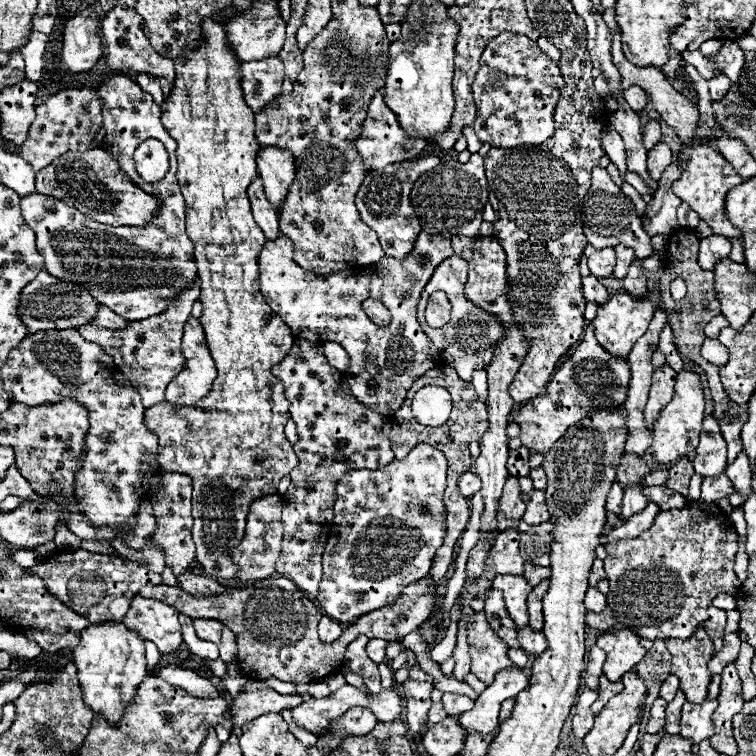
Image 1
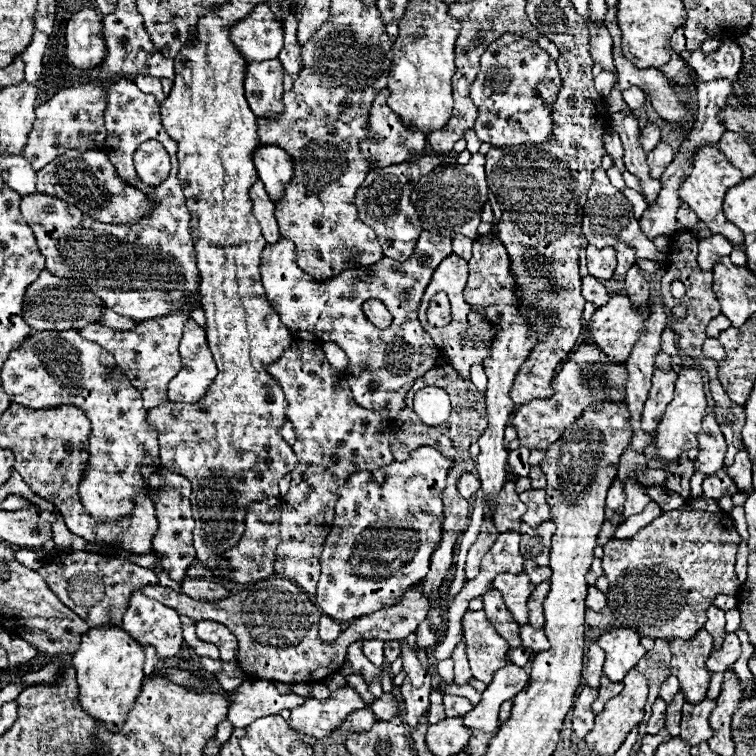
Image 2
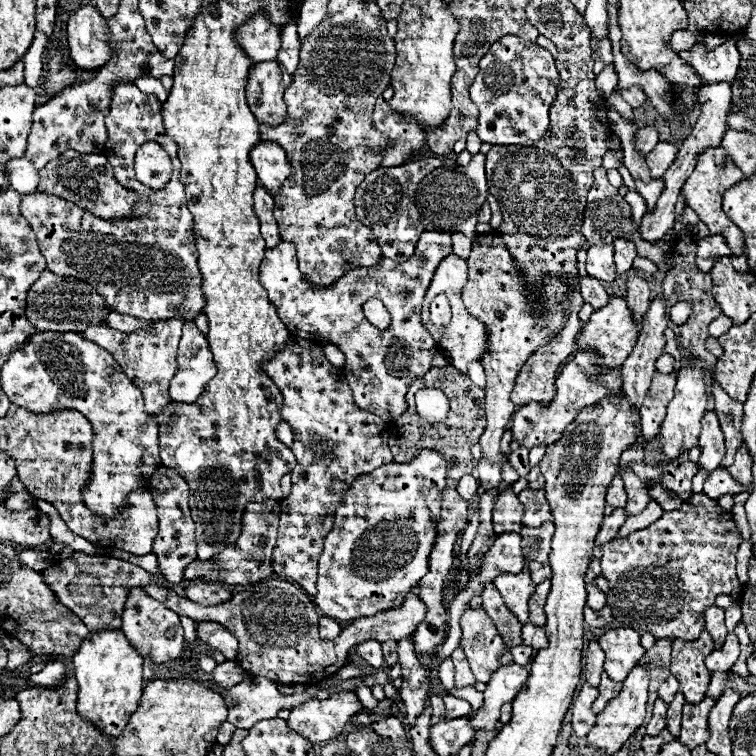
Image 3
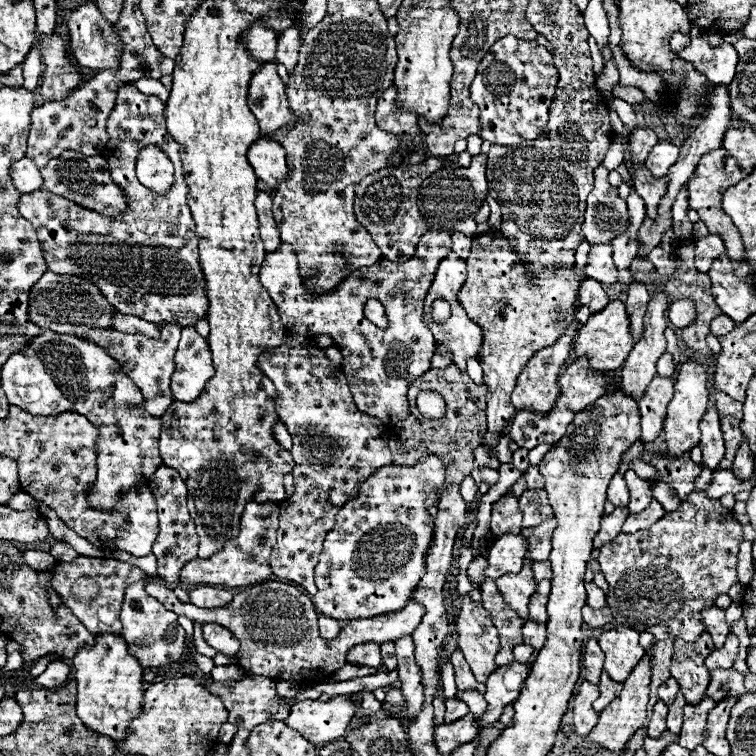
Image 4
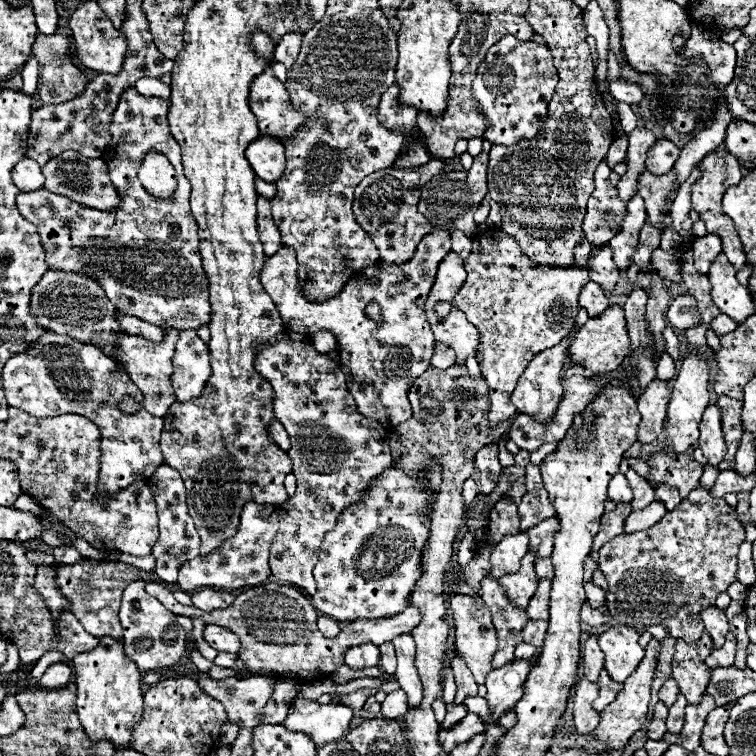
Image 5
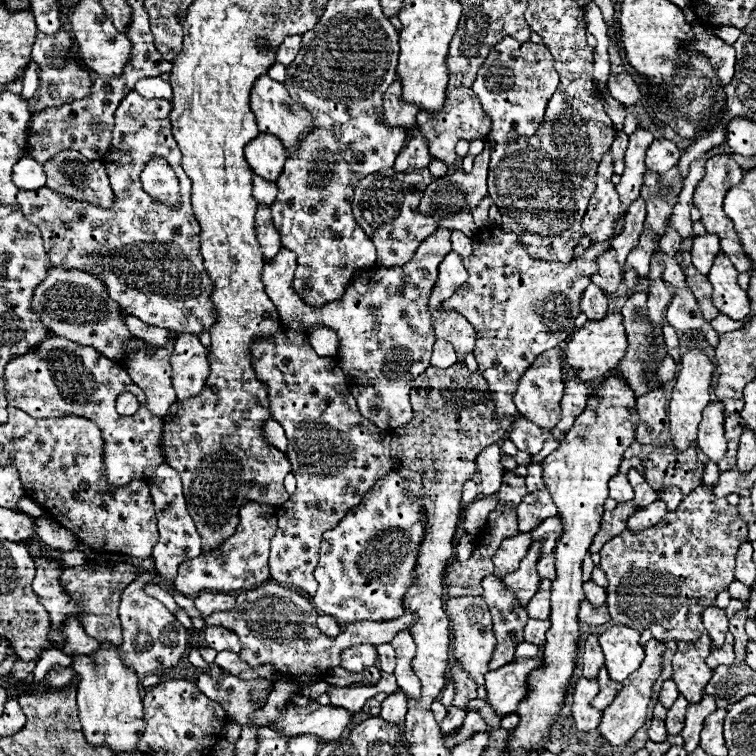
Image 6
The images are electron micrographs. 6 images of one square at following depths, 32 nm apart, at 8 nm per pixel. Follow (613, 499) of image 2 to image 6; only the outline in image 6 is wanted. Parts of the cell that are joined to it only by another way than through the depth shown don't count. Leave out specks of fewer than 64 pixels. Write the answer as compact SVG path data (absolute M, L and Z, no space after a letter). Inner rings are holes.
M616 474L610 480L610 498L614 498L616 502L628 502L634 498L634 490L624 474Z

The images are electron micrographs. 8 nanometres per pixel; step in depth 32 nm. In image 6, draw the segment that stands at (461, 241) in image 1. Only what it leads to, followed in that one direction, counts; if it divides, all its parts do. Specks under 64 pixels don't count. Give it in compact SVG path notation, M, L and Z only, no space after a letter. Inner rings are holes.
M452 232L452 250L456 254L460 254L462 258L470 256L470 252L472 252L472 238L464 236L462 232Z

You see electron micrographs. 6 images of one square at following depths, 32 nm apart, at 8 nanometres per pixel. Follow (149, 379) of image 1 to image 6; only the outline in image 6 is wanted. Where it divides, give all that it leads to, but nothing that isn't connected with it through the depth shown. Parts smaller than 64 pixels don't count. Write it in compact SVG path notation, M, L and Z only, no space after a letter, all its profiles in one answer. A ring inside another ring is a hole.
M172 346L158 348L154 354L138 350L128 356L128 374L134 384L144 390L146 408L160 418L166 416L168 408L176 402L176 394L170 384L170 356Z

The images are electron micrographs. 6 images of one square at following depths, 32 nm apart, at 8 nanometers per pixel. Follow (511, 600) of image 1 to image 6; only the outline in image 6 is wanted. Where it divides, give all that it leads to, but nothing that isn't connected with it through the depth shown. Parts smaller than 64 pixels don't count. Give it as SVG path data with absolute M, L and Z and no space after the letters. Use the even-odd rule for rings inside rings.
M534 542L526 554L526 558L520 562L520 568L508 576L502 578L502 582L516 594L518 602L522 606L528 604L528 600L536 594L536 588L540 586L540 574L536 570L536 564L540 560L540 542Z

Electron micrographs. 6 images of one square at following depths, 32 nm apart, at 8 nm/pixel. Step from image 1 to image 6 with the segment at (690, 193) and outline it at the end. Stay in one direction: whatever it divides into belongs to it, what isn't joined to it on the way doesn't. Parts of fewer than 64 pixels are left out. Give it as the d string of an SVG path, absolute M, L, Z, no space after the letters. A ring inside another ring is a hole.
M724 154L724 156L714 156L712 160L708 160L708 164L706 164L706 174L704 174L704 178L698 182L698 186L696 186L696 190L694 190L694 206L702 212L700 222L704 224L706 232L712 232L712 234L720 236L720 248L722 248L722 252L732 260L734 268L736 268L738 272L752 272L752 270L754 270L754 264L748 262L748 254L744 252L744 248L742 248L742 244L740 244L740 238L738 238L738 234L736 234L736 230L734 230L732 220L728 220L728 216L724 214L724 204L722 204L726 192L728 192L732 186L740 184L742 176L744 176L742 168L740 168L730 156L726 156L726 154Z

